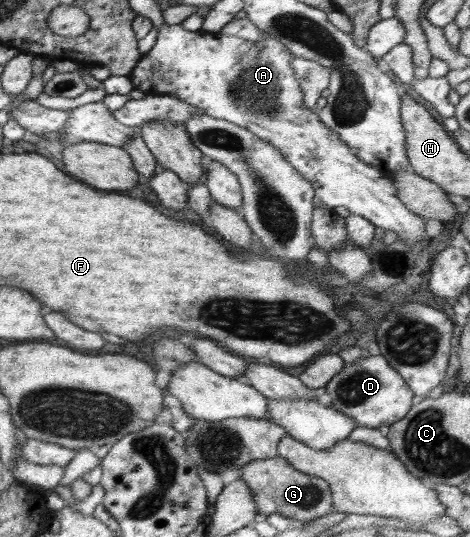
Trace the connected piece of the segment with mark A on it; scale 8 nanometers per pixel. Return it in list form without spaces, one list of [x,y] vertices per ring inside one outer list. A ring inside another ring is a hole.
[[[164,23],[154,46],[149,52],[141,55],[128,76],[133,88],[144,94],[176,95],[176,98],[204,110],[208,116],[236,124],[249,130],[260,140],[272,144],[273,148],[280,150],[284,158],[314,186],[314,205],[322,205],[328,209],[345,206],[350,213],[368,219],[374,226],[379,226],[385,231],[394,231],[400,236],[400,240],[413,249],[423,250],[428,247],[429,239],[425,233],[427,220],[404,206],[398,198],[393,179],[384,176],[376,167],[360,161],[356,153],[352,153],[350,146],[340,141],[340,135],[332,132],[332,129],[320,121],[318,110],[313,111],[304,105],[304,91],[300,89],[300,81],[294,76],[294,69],[290,65],[295,56],[286,45],[270,34],[261,32],[261,36],[263,38],[258,41],[246,41],[238,36],[222,34],[220,31],[190,32],[181,24]]]

